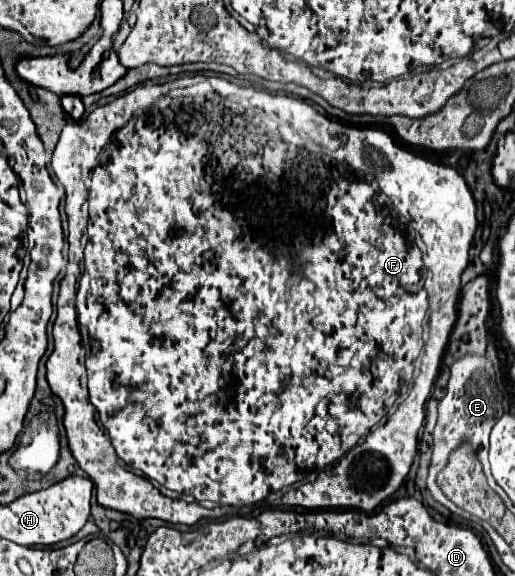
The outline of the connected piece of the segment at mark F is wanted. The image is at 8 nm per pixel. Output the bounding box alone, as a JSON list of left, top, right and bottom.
[46,74,478,526]

